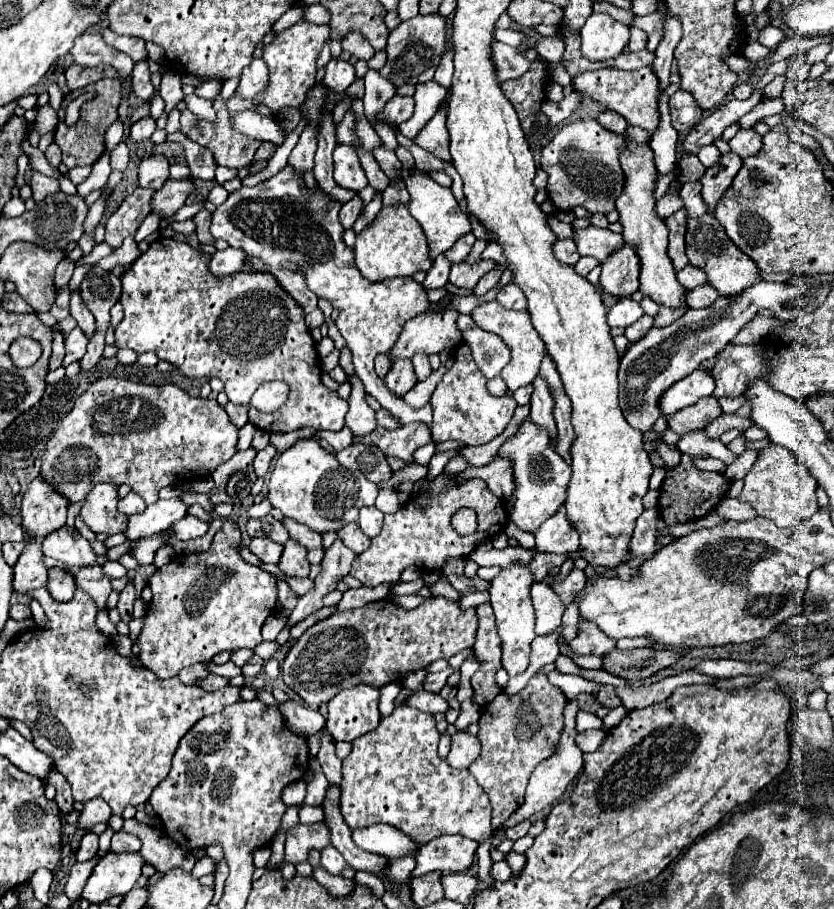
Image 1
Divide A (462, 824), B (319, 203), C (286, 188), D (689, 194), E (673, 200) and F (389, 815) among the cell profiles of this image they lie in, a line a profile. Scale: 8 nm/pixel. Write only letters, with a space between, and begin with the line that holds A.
A F
B C
D
E

